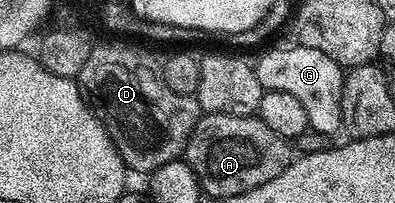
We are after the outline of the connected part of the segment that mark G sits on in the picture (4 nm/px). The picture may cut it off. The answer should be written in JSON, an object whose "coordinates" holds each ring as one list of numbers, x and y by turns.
{"coordinates":[[286,44,276,50,267,50,254,63,257,80,261,80,264,91,276,90,289,92,305,108,305,116,309,116,310,129,335,136,343,130,341,116,341,96,345,70,337,60,330,59,324,52,316,48,307,48,298,44]]}

